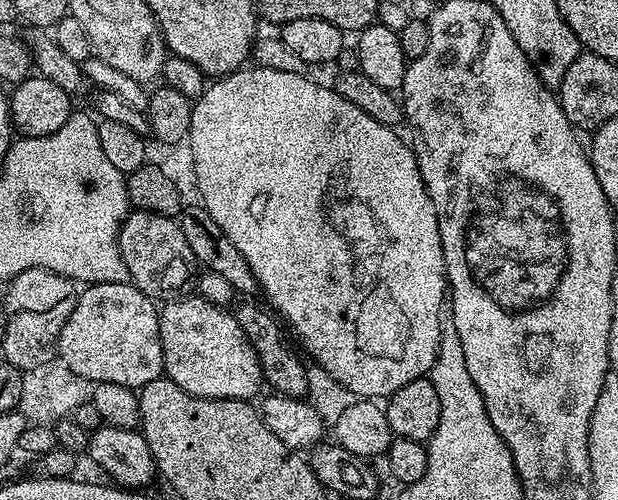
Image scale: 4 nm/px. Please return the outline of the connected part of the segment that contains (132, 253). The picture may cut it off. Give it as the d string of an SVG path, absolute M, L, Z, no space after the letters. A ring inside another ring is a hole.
M129 211L126 219L120 221L120 253L122 262L126 262L129 281L142 290L142 294L151 296L157 302L179 297L191 280L193 283L198 272L196 259L179 223L173 217L162 214Z

